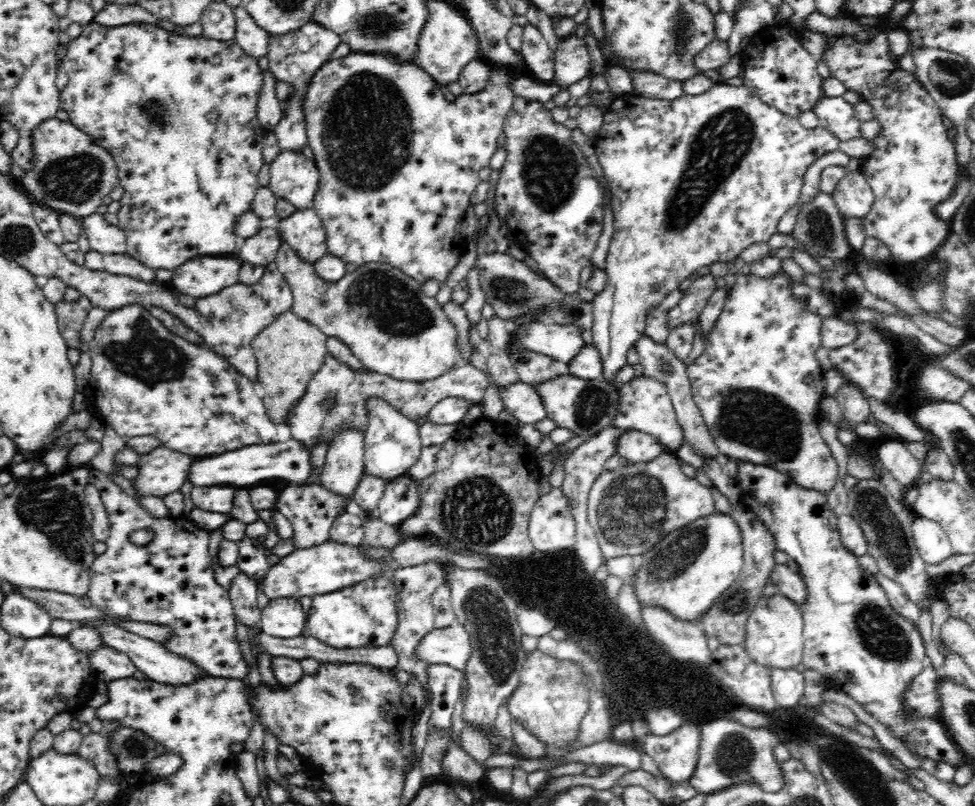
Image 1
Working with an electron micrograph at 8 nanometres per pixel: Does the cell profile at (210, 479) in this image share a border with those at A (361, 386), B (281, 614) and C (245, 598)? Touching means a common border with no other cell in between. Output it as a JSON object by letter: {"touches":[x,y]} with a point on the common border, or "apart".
{"A":{"touches":[301,443]},"B":"apart","C":"apart"}

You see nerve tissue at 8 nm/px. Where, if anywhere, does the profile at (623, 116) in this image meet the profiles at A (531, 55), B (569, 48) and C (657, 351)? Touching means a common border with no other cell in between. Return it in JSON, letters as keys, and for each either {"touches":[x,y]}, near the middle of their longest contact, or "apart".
{"A":"apart","B":"apart","C":{"touches":[639,339]}}

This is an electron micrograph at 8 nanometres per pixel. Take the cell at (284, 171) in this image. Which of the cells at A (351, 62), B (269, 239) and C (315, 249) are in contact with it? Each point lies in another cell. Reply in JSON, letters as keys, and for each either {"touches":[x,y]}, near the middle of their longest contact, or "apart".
{"A":{"touches":[318,181]},"B":"apart","C":{"touches":[304,207]}}

